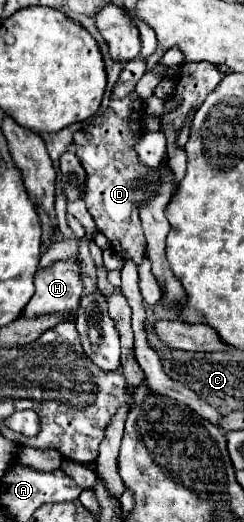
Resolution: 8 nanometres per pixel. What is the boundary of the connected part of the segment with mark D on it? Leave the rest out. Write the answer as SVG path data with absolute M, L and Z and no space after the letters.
M141 55L123 65L123 71L117 83L113 85L109 107L105 109L105 113L93 117L87 127L75 133L75 149L87 173L87 191L85 191L87 211L95 219L97 229L109 239L111 249L121 259L129 257L139 265L139 289L141 289L143 301L147 305L155 305L161 299L161 289L151 273L151 261L143 251L145 237L139 221L139 207L141 207L141 201L147 201L153 195L153 189L157 189L155 167L163 161L163 155L165 155L165 135L161 131L151 131L141 137L141 131L139 131L141 117L137 117L137 113L143 113L143 101L141 97L137 97L135 85L145 71L147 71L147 61Z

